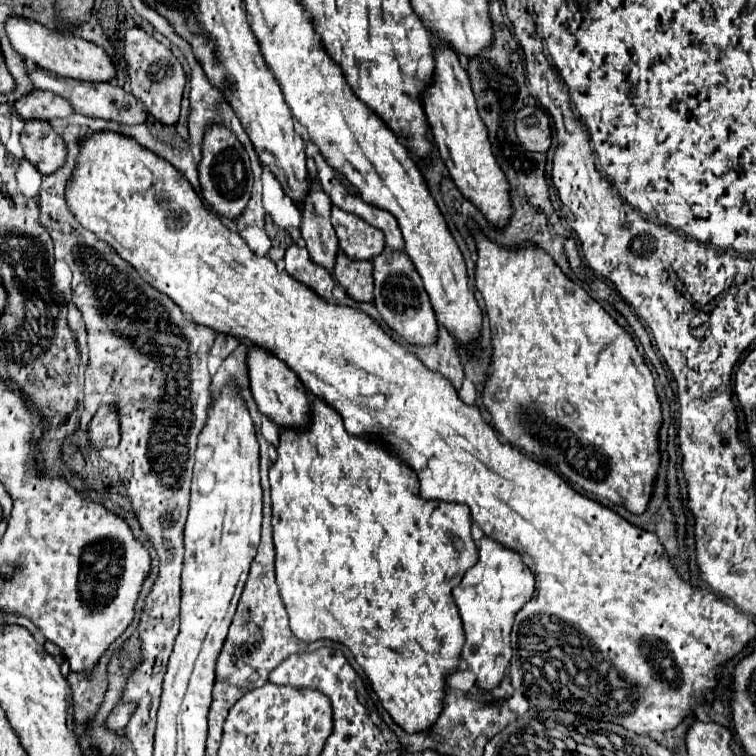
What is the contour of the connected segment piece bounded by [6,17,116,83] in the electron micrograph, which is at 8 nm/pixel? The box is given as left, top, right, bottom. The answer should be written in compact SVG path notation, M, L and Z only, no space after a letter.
M10 17L6 21L6 31L8 31L12 47L20 55L24 55L26 61L40 65L44 69L50 69L52 73L78 79L78 81L90 81L90 83L108 83L116 79L116 67L110 55L94 43L88 43L80 37L56 37L56 29L46 29L44 25L36 21L18 19L18 17Z

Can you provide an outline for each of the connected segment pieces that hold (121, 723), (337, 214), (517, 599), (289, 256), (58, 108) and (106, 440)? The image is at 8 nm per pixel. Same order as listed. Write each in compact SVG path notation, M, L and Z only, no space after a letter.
M118 703L116 707L114 707L114 711L110 713L110 717L108 717L108 729L110 731L116 731L116 733L120 733L120 731L124 731L124 727L126 727L126 723L128 723L128 719L132 717L132 713L136 711L136 705L134 703Z
M332 207L332 227L348 259L370 261L376 253L380 253L380 249L384 249L384 233L380 233L380 229L348 211L342 211L340 207Z
M484 535L480 539L478 563L464 573L460 585L452 591L466 633L462 663L476 673L476 685L480 689L494 689L500 685L512 657L510 629L514 623L514 615L522 609L526 601L532 599L532 593L534 575L524 565L522 557L516 551Z
M290 245L286 249L284 263L286 263L286 271L290 277L310 287L318 297L324 297L324 301L332 299L332 289L336 285L334 279L328 277L328 273L324 273L324 269L320 269L318 265L312 265L306 249L298 245Z
M32 91L26 97L16 101L16 111L24 119L40 119L40 121L52 121L52 119L64 119L74 113L74 107L68 99L50 93L50 91Z
M102 405L98 413L94 415L94 421L90 423L88 431L90 443L96 449L102 447L116 447L120 443L120 419L116 405Z

